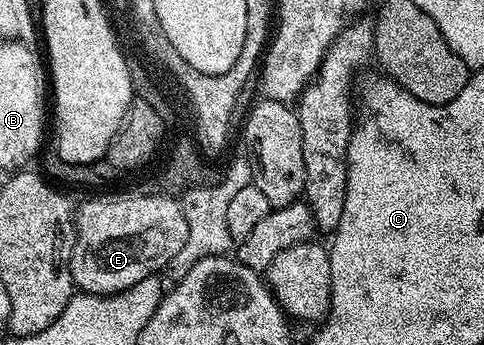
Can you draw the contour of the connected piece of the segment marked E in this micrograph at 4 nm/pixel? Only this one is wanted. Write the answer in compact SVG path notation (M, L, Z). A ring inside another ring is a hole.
M147 192L148 194L124 194L121 198L92 198L89 202L84 202L75 207L74 221L76 224L76 233L74 241L76 243L70 246L70 257L68 258L68 270L72 274L72 285L77 291L85 294L98 294L101 296L119 295L125 290L131 289L134 284L138 284L144 278L150 278L159 275L167 267L169 262L178 256L178 251L182 249L182 244L186 244L186 216L182 212L179 201L175 197L159 192Z

